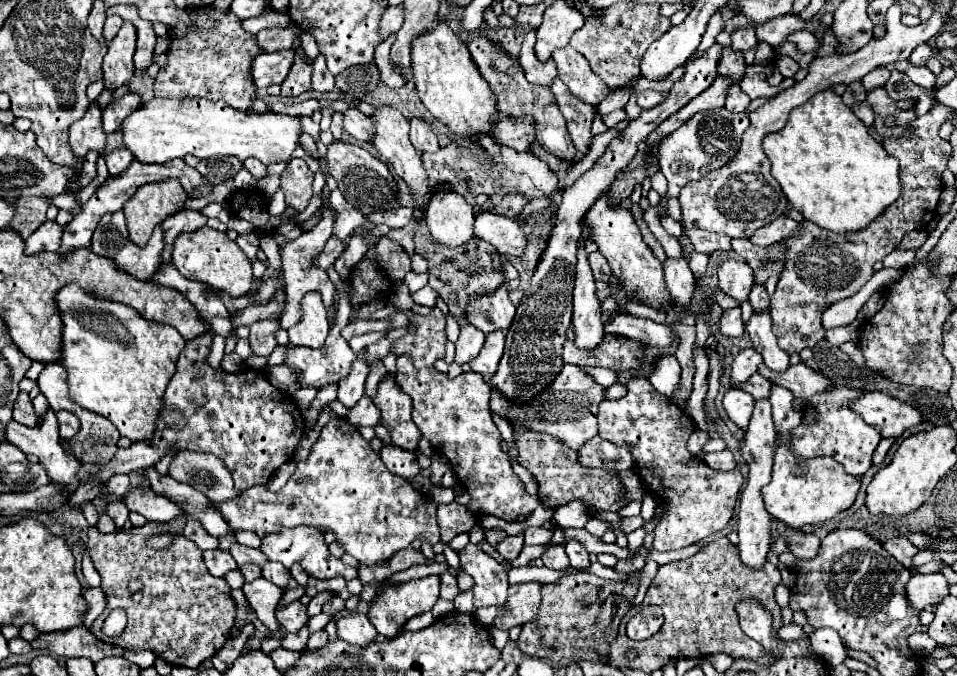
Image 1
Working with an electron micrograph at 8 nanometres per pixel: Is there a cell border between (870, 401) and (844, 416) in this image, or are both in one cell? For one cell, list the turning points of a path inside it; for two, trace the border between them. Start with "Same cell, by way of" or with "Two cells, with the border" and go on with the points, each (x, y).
Two cells, with the border (864, 391), (861, 392), (859, 398), (851, 400), (850, 406), (868, 425), (875, 427), (883, 438)

